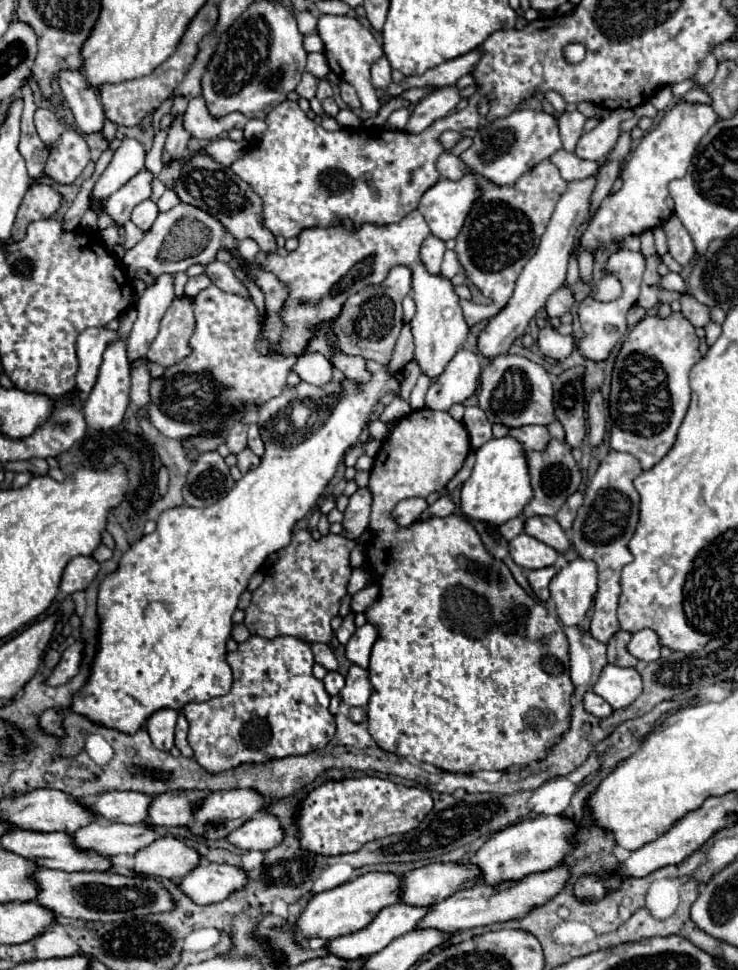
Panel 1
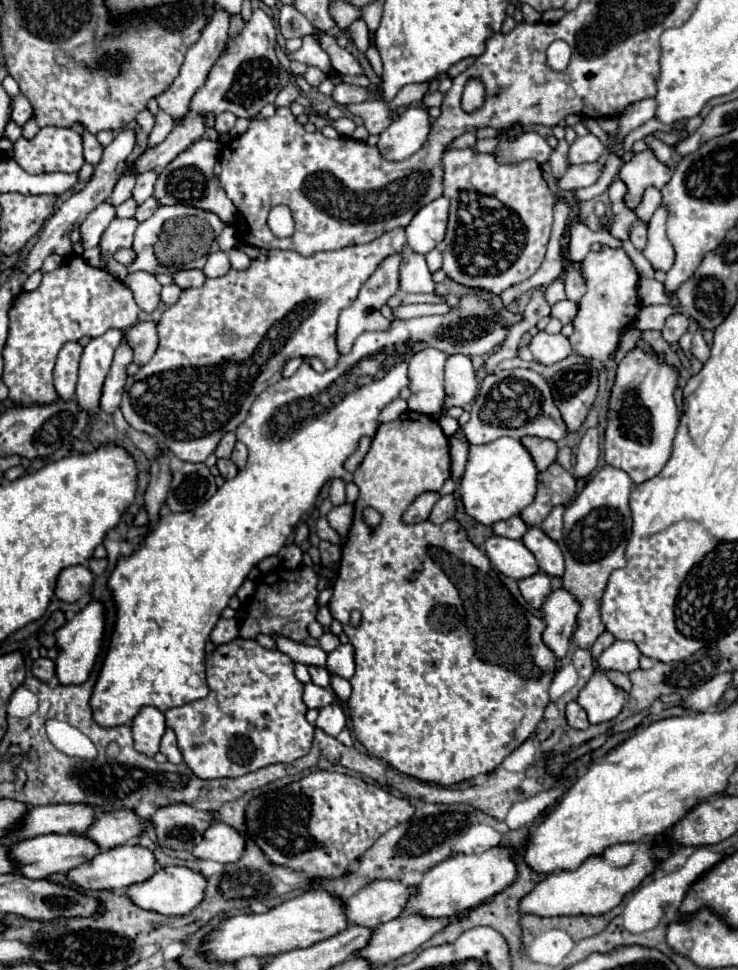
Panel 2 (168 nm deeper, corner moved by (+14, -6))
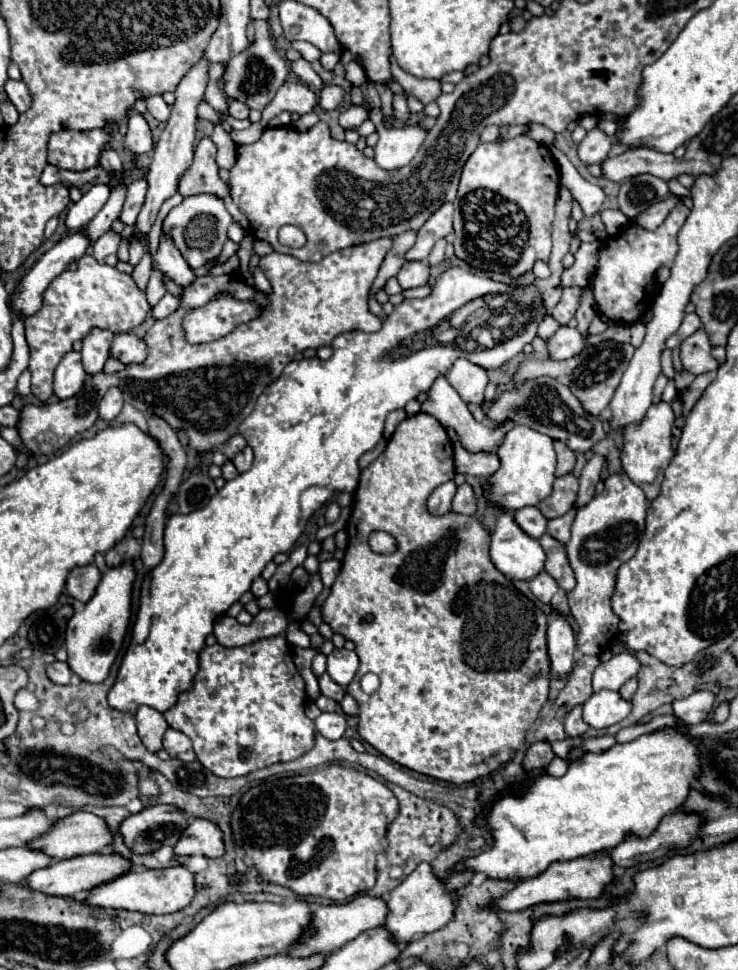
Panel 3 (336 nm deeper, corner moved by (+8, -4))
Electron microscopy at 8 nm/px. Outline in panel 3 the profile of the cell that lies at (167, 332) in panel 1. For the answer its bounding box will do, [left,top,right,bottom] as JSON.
[111,333,147,363]

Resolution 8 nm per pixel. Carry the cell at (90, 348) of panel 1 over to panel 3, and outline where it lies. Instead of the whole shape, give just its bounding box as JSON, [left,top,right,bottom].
[53,351,85,399]

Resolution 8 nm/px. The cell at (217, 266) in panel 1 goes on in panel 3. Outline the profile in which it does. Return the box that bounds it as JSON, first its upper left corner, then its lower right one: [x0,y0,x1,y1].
[151,233,195,285]

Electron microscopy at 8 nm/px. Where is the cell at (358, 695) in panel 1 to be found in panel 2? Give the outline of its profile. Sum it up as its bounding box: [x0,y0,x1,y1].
[317,701,345,737]

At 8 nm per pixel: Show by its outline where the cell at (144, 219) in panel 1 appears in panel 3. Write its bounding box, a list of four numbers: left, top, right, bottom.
[93,231,121,265]

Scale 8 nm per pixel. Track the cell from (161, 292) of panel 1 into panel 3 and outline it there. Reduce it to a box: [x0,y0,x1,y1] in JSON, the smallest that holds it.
[99,387,123,421]

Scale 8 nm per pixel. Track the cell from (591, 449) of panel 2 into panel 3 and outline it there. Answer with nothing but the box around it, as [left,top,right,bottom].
[575,455,605,507]

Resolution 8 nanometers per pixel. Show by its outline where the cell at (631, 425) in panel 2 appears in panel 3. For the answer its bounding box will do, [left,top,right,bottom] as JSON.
[621,401,673,501]

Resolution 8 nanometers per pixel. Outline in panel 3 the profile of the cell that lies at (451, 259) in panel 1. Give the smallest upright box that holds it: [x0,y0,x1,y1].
[427,239,447,265]

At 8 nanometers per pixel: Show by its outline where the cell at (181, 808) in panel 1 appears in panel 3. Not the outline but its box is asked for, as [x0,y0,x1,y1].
[27,811,111,859]

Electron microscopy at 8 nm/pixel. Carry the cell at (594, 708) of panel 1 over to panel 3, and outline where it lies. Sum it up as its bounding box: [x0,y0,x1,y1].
[565,705,589,737]

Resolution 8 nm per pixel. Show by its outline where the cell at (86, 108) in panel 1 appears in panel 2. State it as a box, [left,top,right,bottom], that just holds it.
[81,129,103,165]

